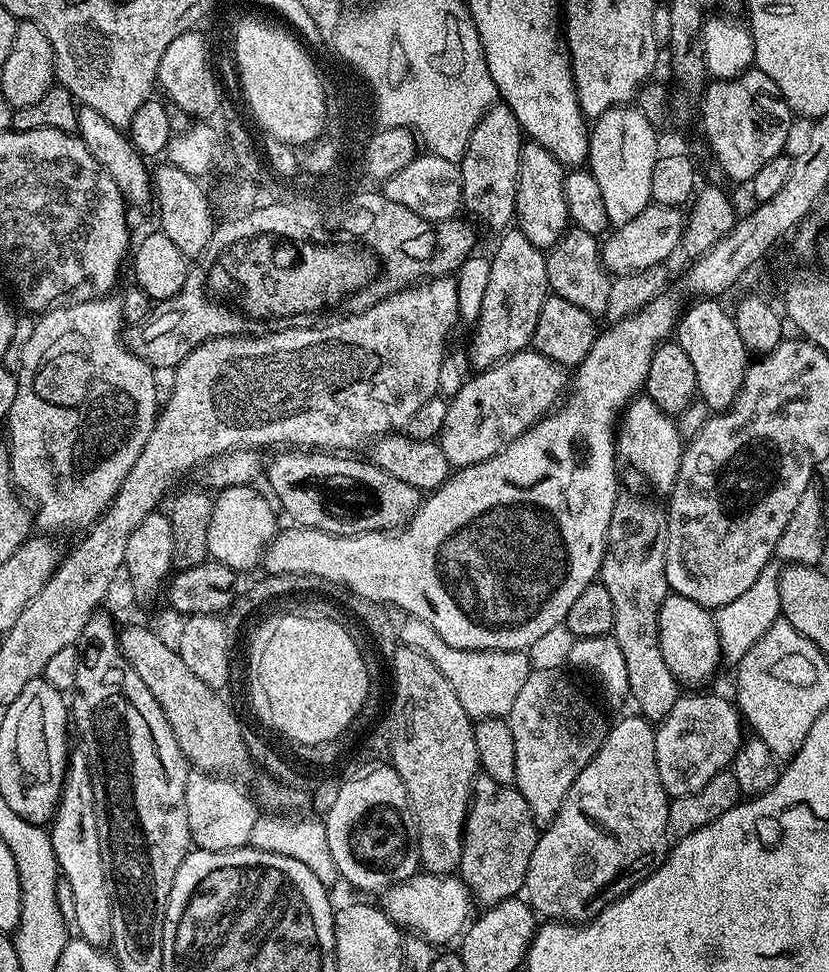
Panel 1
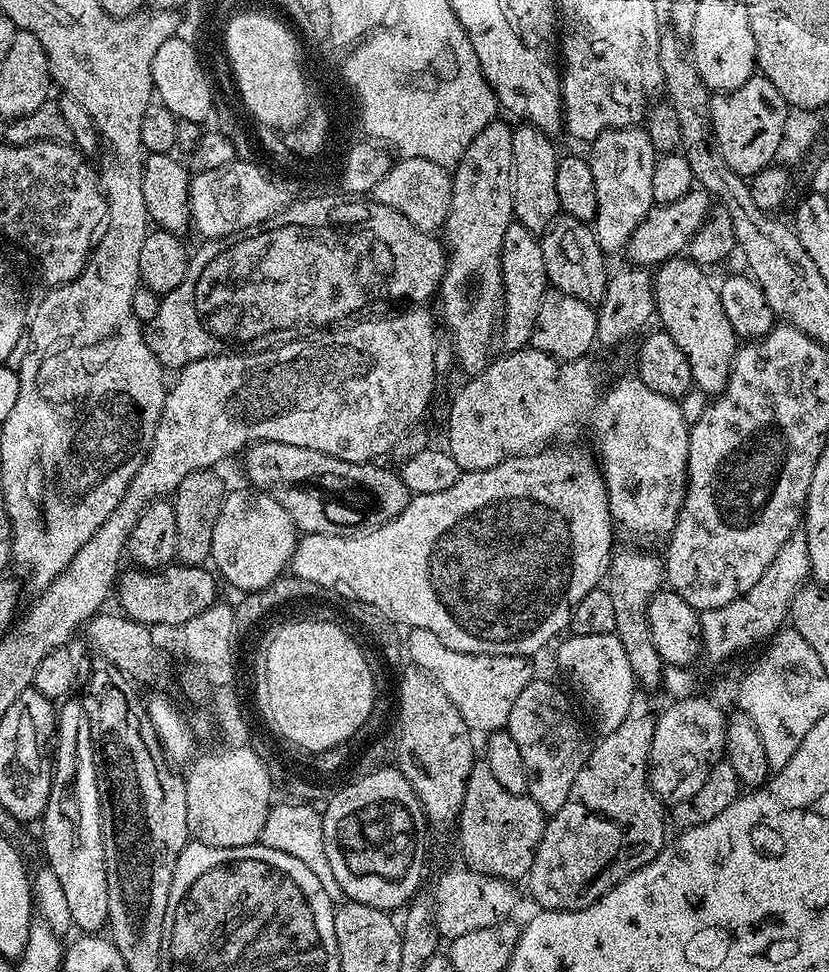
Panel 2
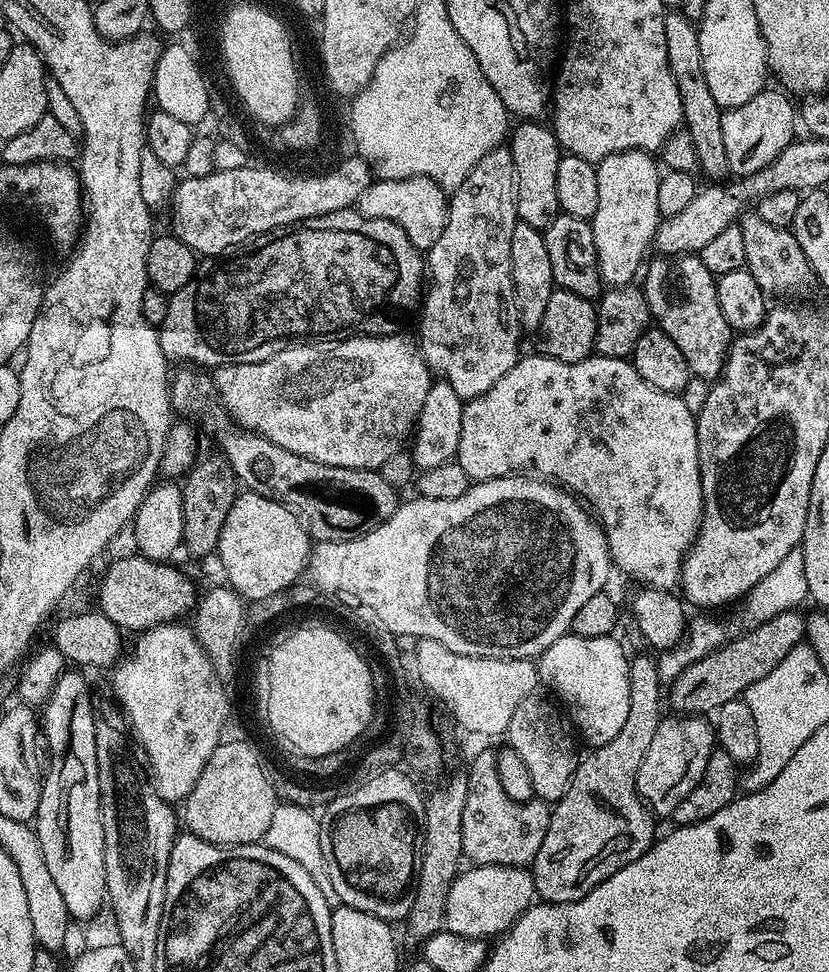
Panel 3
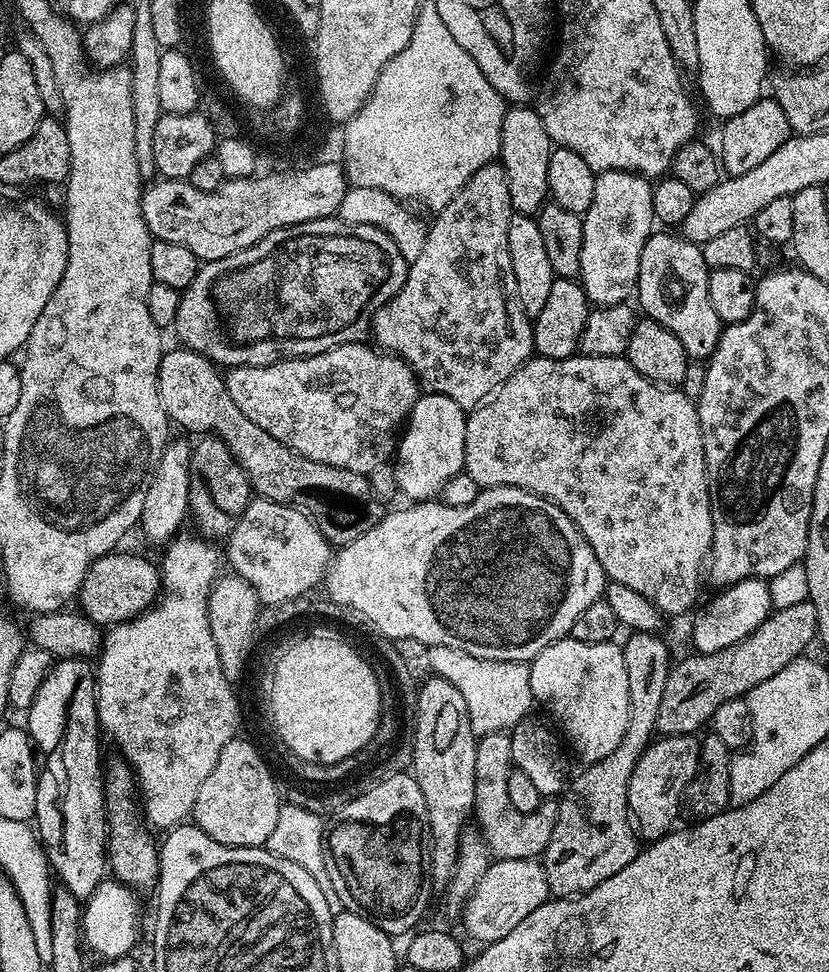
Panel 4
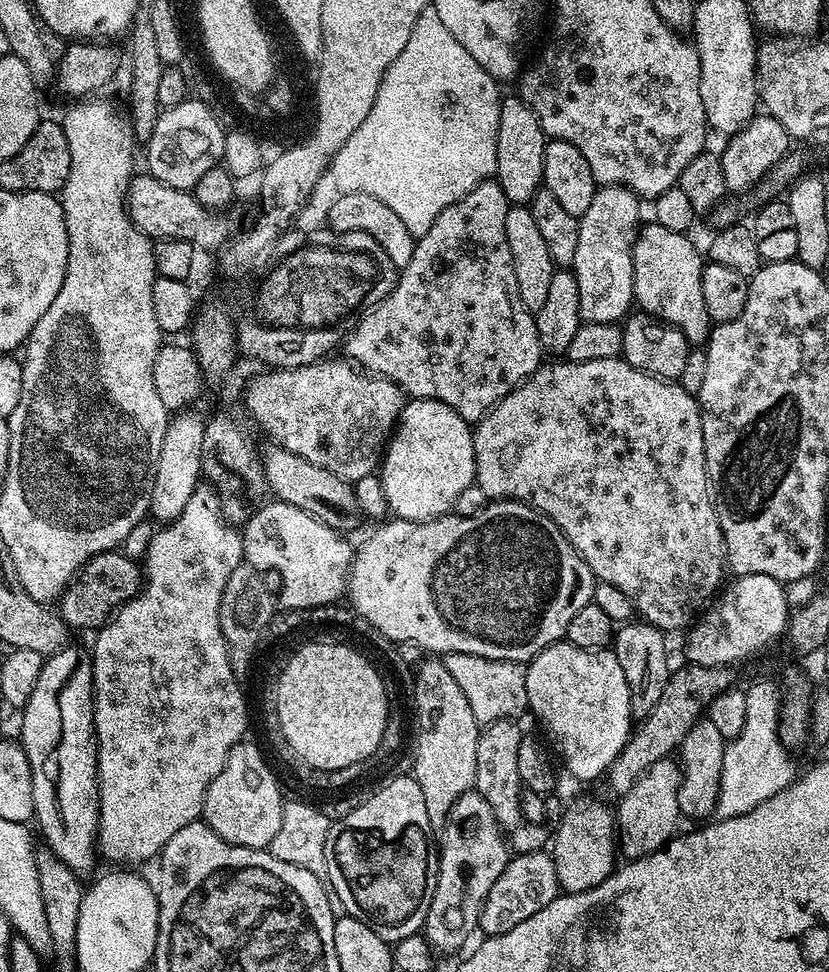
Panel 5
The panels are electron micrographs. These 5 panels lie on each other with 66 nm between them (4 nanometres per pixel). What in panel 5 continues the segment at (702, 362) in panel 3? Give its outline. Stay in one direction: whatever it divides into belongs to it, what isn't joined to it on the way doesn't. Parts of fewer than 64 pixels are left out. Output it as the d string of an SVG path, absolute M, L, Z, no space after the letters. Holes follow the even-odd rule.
M655 222L645 223L636 233L632 247L632 294L639 311L649 312L677 328L688 339L689 345L700 346L707 341L714 325L706 314L706 302L702 299L702 270L706 260L701 249L699 252L692 245L692 238L682 232L666 230L666 226L658 226Z

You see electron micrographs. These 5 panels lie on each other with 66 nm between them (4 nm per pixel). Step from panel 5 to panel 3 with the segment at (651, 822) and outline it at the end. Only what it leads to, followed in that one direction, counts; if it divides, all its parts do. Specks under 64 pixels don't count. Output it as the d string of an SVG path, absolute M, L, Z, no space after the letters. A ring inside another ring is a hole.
M699 715L663 717L653 741L638 768L636 789L649 809L657 816L669 817L682 799L690 794L705 776L706 765L714 751L715 729Z

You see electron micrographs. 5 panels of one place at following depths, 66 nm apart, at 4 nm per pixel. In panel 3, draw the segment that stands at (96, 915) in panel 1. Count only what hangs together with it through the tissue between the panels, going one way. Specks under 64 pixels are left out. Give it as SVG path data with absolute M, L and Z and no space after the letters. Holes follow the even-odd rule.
M65 670L58 678L50 698L42 705L42 736L46 741L47 755L49 752L52 757L46 760L46 771L42 776L42 798L38 802L34 821L47 869L73 921L94 919L103 908L105 911L108 899L106 838L102 830L98 790L98 717L92 709L92 692L88 689L88 680L80 672L83 671Z

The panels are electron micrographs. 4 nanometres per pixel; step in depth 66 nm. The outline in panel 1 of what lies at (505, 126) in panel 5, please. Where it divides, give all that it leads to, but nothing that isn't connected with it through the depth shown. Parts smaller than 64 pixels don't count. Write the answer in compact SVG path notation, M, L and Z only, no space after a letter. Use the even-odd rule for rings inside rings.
M526 142L520 151L520 166L518 168L518 194L516 195L516 215L515 223L518 225L522 234L526 234L526 238L530 238L530 242L534 242L534 246L538 246L542 250L550 250L558 241L564 237L564 233L570 227L570 217L568 215L568 207L566 206L566 190L564 189L564 177L566 175L565 165L558 162L558 158L554 158L554 154L550 154L550 150L546 150L546 146L538 146L531 142Z

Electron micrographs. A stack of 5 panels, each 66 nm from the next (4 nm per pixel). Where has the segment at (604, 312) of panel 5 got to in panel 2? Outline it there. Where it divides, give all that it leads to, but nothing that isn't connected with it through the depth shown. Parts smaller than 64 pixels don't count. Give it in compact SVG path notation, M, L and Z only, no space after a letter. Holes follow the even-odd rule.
M643 127L611 128L597 140L591 141L592 156L587 157L590 170L594 170L594 190L598 193L598 210L594 227L600 248L605 254L623 253L632 240L634 230L653 208L654 166L658 153Z

